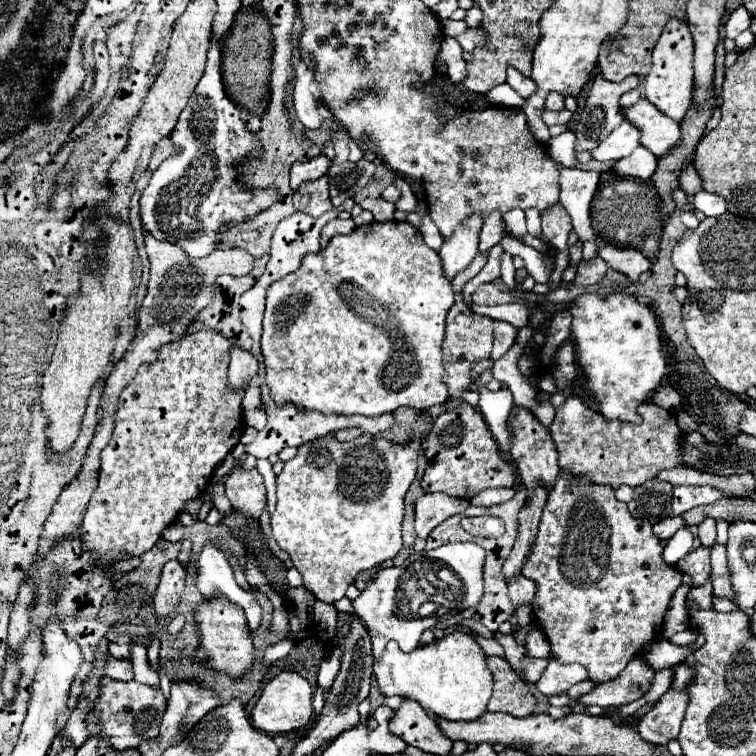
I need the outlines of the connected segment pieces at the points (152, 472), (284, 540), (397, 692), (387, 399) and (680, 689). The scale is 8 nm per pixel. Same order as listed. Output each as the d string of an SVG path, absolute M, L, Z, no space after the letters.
M200 330L194 334L186 334L182 338L182 342L178 344L168 344L160 350L160 358L158 362L150 364L150 366L142 366L142 370L138 372L138 378L134 384L126 386L126 390L122 392L120 400L118 400L118 412L116 412L116 426L114 426L114 434L112 440L108 442L108 446L100 452L100 480L98 480L98 488L88 504L88 510L84 514L84 522L82 522L82 548L90 554L90 558L94 558L94 572L102 572L108 580L114 578L112 572L112 564L116 564L118 560L128 560L128 558L136 558L142 556L144 552L148 552L158 536L162 534L162 530L170 524L174 524L174 520L184 512L186 502L192 498L198 498L200 494L204 494L206 486L210 484L212 472L216 470L216 466L232 452L232 448L240 442L240 436L244 432L244 418L242 418L242 408L240 408L240 400L242 394L232 394L228 390L228 356L230 356L230 342L228 338L224 338L222 334L214 332L214 330Z
M420 412L406 444L396 444L378 436L370 436L366 442L366 434L350 442L340 442L334 436L306 442L276 476L278 504L272 514L274 538L278 546L290 554L294 568L298 568L304 578L304 588L318 600L328 604L340 600L362 570L376 568L400 552L404 496L416 476L420 448L432 430L432 424L434 418L428 412Z
M462 630L430 644L420 644L412 652L402 652L396 642L388 642L382 658L374 660L372 676L384 696L416 700L428 714L444 720L476 720L488 712L492 674L486 666L486 654L478 642Z
M374 222L358 226L348 236L334 236L326 248L316 254L306 254L296 272L274 282L266 292L266 312L264 312L264 332L262 332L262 356L266 364L266 384L276 406L294 404L302 412L318 410L322 414L364 414L380 416L394 412L398 406L412 406L414 410L426 410L436 404L444 404L448 390L442 382L444 362L442 362L442 342L446 338L446 314L454 304L454 292L450 280L444 278L438 252L428 248L422 234L408 222Z
M680 664L674 672L672 688L656 702L656 706L648 714L638 720L636 730L642 738L646 738L646 742L666 746L672 738L678 736L688 702L686 686L690 684L692 676L694 670L686 664Z

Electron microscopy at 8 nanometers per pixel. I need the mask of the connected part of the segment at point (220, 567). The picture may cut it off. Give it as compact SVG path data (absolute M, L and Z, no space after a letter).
M206 544L198 562L196 562L196 586L206 598L224 596L228 602L240 606L246 614L250 630L256 630L260 624L260 606L248 590L244 590L236 578L228 558L212 544Z

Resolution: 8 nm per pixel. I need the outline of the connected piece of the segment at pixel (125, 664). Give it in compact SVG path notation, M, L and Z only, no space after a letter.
M110 656L110 662L104 670L104 676L106 678L134 678L132 664L128 660L118 660L118 658Z

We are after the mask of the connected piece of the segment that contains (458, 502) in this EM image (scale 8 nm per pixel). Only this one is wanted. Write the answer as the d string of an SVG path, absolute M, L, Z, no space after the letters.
M424 494L414 500L414 526L420 538L426 538L438 524L454 514L464 514L468 500L450 498L448 494Z

